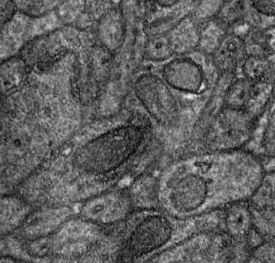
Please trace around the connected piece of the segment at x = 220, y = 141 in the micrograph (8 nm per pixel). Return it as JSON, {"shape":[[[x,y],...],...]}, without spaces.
{"shape":[[[225,106],[205,134],[205,150],[222,152],[242,148],[251,136],[254,121],[243,108]]]}

